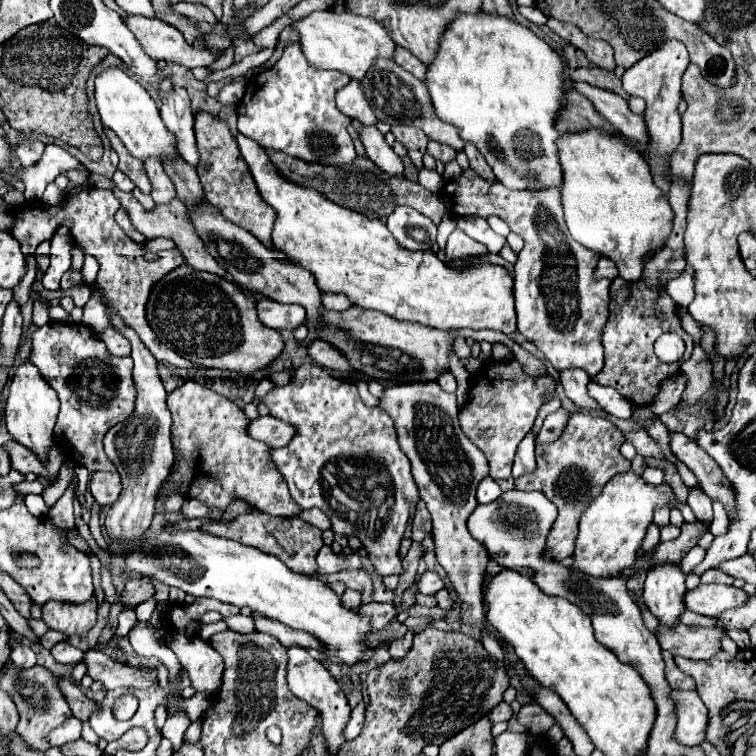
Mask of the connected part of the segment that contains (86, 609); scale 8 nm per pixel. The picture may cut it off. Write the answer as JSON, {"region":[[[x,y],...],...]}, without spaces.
{"region":[[[89,599],[89,603],[69,605],[49,601],[41,609],[41,619],[49,629],[63,633],[65,637],[85,637],[95,621],[97,621],[97,599]]]}

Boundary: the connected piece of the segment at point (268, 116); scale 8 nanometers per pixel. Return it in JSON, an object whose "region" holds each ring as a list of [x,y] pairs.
{"region":[[[291,43],[275,67],[249,79],[247,91],[237,103],[239,133],[255,139],[263,149],[283,151],[307,163],[351,165],[357,159],[353,139],[347,131],[353,119],[335,107],[335,93],[349,81],[347,73],[309,67],[297,43]]]}

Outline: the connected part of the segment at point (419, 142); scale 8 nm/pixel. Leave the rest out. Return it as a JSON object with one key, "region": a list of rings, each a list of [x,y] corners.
{"region":[[[405,125],[391,127],[391,133],[395,135],[395,139],[397,139],[399,143],[403,143],[403,145],[407,147],[409,157],[411,157],[413,163],[421,169],[421,167],[423,167],[421,159],[423,159],[423,153],[425,153],[427,141],[429,141],[427,135],[425,135],[421,129],[417,129],[417,127],[405,127]]]}

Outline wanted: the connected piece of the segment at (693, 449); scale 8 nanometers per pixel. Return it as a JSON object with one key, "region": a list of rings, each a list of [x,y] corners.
{"region":[[[671,431],[669,447],[671,447],[671,453],[695,473],[703,491],[711,499],[721,501],[729,513],[729,507],[733,507],[733,495],[729,495],[729,481],[725,479],[725,475],[721,475],[721,469],[717,467],[717,463],[709,455],[705,455],[705,451],[701,451],[701,447],[689,437],[685,437],[683,433]]]}

